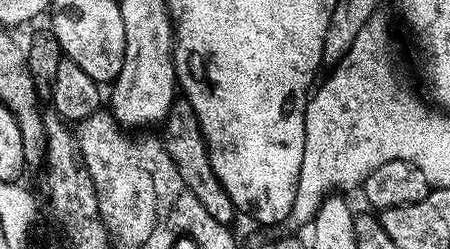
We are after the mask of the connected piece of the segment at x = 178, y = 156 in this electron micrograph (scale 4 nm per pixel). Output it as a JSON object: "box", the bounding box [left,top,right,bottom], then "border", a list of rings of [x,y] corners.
{"box":[162,99,234,226],"border":[[[183,99],[174,100],[171,107],[168,108],[168,114],[163,119],[162,128],[164,128],[162,144],[166,155],[170,155],[182,183],[186,183],[186,187],[190,191],[190,195],[194,195],[194,199],[198,199],[198,203],[202,203],[202,207],[206,207],[210,219],[216,219],[224,226],[231,226],[233,224],[232,216],[234,216],[232,200],[220,186],[219,179],[210,167],[208,146],[204,144],[204,137],[200,134],[200,127],[196,124],[196,116],[190,103]]]}

